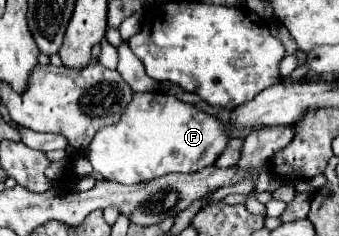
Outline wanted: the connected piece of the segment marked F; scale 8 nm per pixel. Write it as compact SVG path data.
M135 92L131 102L125 106L119 122L111 126L103 126L87 146L87 160L93 170L101 174L105 180L115 180L121 184L137 184L149 178L157 178L169 172L199 172L223 154L231 140L229 128L217 116L205 114L197 106L189 102L181 102L175 96L163 92Z

